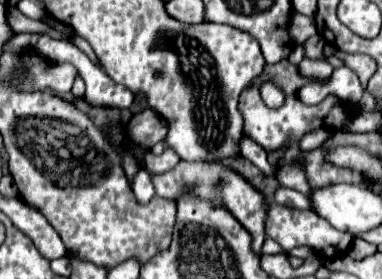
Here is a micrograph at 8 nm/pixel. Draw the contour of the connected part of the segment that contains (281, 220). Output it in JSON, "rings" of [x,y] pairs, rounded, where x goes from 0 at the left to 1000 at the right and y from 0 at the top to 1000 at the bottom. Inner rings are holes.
{"rings":[[[712,724],[712,760],[696,781],[696,839],[712,860],[723,860],[749,903],[759,903],[764,889],[780,889],[780,882],[806,882],[838,925],[880,925],[880,918],[906,910],[927,860],[927,846],[916,832],[890,832],[890,824],[869,817],[848,781],[827,774],[817,753],[775,753],[775,746],[733,738],[723,724]]]}

